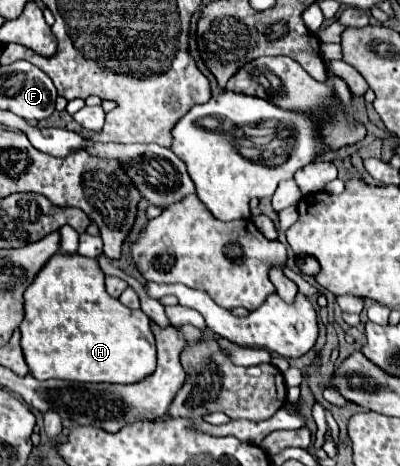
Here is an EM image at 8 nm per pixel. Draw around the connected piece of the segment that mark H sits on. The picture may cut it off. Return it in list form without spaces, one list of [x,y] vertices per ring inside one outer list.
[[[56,253],[38,271],[24,291],[24,321],[20,323],[22,351],[30,375],[36,379],[64,379],[80,383],[134,383],[156,369],[156,345],[150,319],[142,311],[132,311],[112,299],[104,289],[104,273],[96,259]]]

